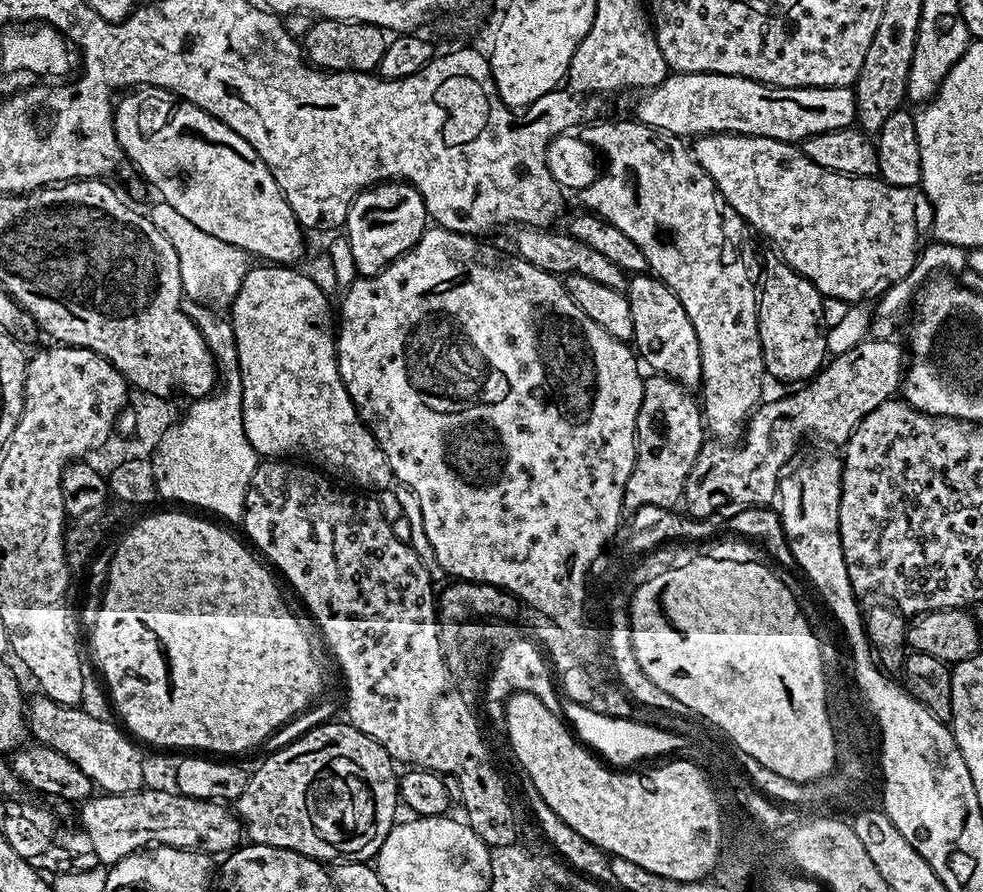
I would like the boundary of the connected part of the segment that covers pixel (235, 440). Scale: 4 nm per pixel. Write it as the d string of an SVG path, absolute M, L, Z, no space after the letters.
M232 366L228 373L223 373L222 388L224 390L213 391L212 395L203 398L196 398L192 404L179 417L178 422L169 428L163 429L160 440L160 464L158 460L158 492L161 497L168 500L177 500L177 505L191 506L196 510L203 510L205 513L217 512L228 520L239 521L244 515L244 503L250 482L256 473L258 457L255 450L248 445L248 439L244 433L242 422L242 402L240 401L240 370Z

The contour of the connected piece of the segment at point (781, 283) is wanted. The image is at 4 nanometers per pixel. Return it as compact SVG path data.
M771 254L771 255L772 256L768 256L764 260L764 284L762 280L762 287L759 289L759 292L758 292L758 322L760 323L760 341L762 342L762 354L764 355L764 370L765 370L765 373L767 373L769 377L771 377L771 379L773 376L773 378L776 380L800 380L796 382L807 382L811 380L812 377L815 376L816 373L819 372L821 368L824 367L826 363L826 357L829 355L828 347L826 346L826 328L825 328L825 325L823 326L820 325L820 315L822 315L824 312L824 304L826 304L826 300L825 300L825 297L821 296L818 289L815 288L815 286L812 285L811 282L808 281L808 279L806 279L806 277L804 277L802 274L798 274L797 272L795 272L794 269L790 267L790 265L787 262L784 261L783 256L779 254Z

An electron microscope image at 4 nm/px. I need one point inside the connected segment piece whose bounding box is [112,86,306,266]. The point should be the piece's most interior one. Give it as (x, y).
(209, 173)

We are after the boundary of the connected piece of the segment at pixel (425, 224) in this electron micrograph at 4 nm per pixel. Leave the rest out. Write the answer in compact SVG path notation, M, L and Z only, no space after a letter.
M381 182L359 192L348 211L348 252L360 276L376 276L417 244L429 227L430 217L422 194L407 182Z

